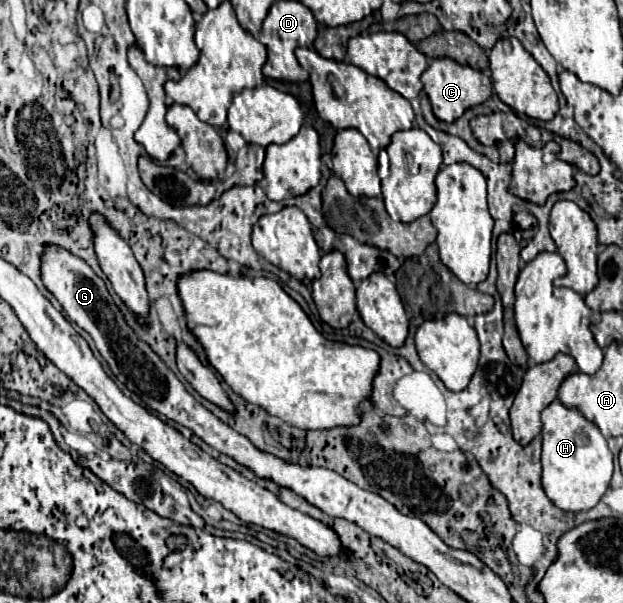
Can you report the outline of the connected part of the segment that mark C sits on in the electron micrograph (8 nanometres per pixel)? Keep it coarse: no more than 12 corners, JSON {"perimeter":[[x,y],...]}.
{"perimeter":[[434,59],[422,83],[446,123],[492,95],[488,75]]}

